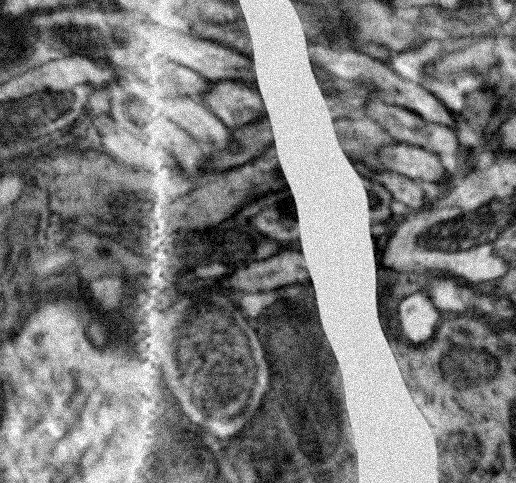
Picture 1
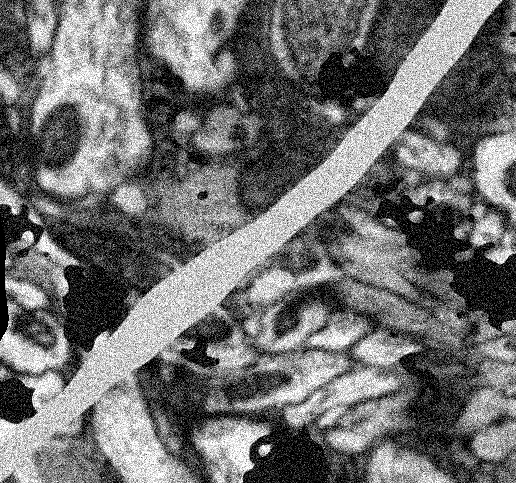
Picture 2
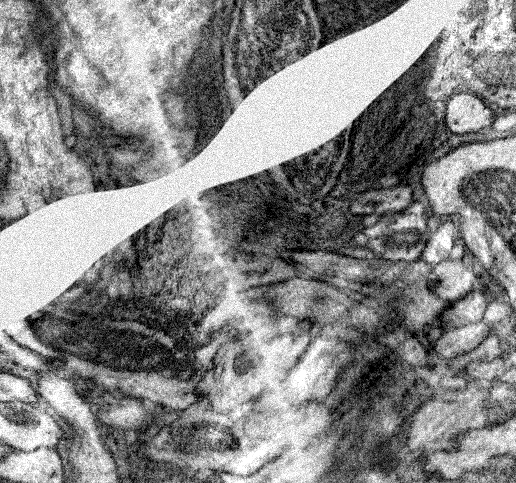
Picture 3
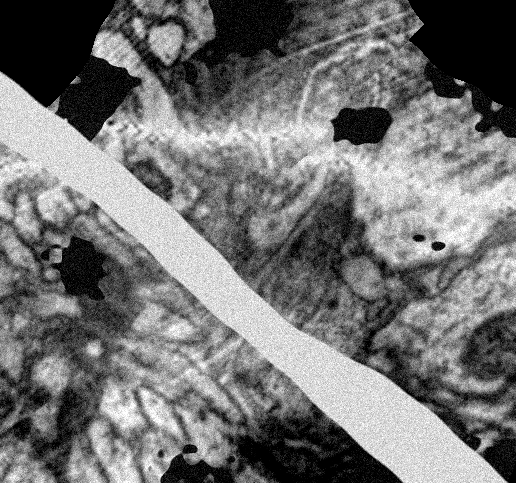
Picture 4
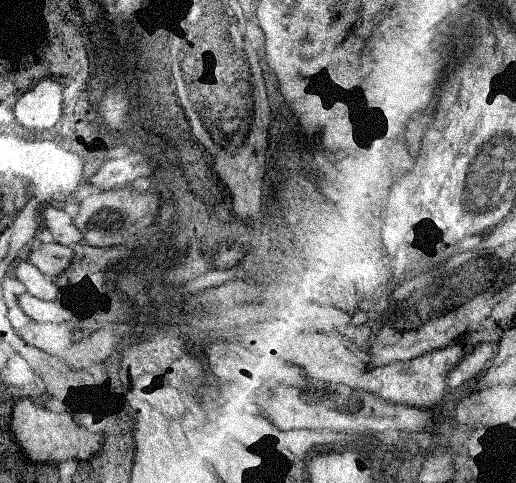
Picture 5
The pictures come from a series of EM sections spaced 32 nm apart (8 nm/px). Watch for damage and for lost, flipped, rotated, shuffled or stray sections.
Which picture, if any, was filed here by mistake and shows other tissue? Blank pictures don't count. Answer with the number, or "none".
none

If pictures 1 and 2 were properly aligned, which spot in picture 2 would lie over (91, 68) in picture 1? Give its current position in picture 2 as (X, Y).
(256, 360)

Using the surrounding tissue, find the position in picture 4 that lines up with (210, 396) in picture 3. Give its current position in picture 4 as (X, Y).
(213, 453)

